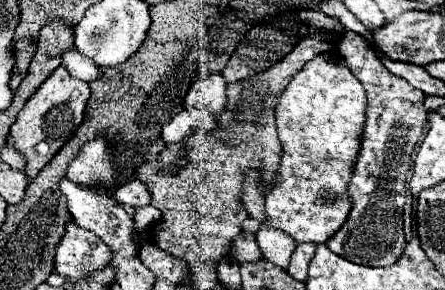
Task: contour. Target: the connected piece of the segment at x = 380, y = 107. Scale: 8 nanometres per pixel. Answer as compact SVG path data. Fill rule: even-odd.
M345 32L345 36L341 36L341 40L337 42L337 50L341 56L345 56L345 62L349 66L349 70L353 72L353 76L357 76L357 80L363 84L365 92L367 92L367 124L365 124L365 134L363 134L363 142L361 142L361 154L359 160L355 164L355 172L353 178L349 182L349 192L353 198L353 208L349 214L349 220L341 226L341 230L337 234L333 234L329 238L329 242L325 244L331 252L335 252L337 256L355 262L355 264L363 264L363 266L391 266L399 260L399 256L403 254L405 248L405 234L403 234L403 206L405 206L405 178L411 166L411 154L415 150L415 146L421 142L423 138L423 130L427 125L427 116L425 116L425 94L417 88L411 88L411 84L395 74L391 74L381 60L375 56L375 50L369 46L369 42L365 38L361 38L355 32Z

